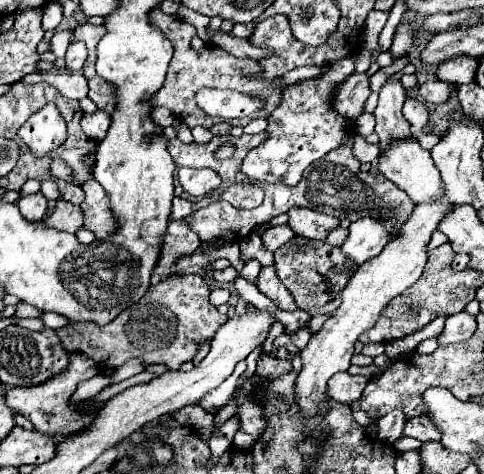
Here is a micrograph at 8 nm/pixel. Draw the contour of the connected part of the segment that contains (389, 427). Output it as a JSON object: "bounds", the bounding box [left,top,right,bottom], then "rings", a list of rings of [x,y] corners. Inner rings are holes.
{"bounds":[377,410,405,444],"rings":[[[391,410],[377,422],[377,438],[387,444],[393,444],[397,438],[401,438],[403,424],[405,424],[405,414],[401,414],[401,410]]]}

